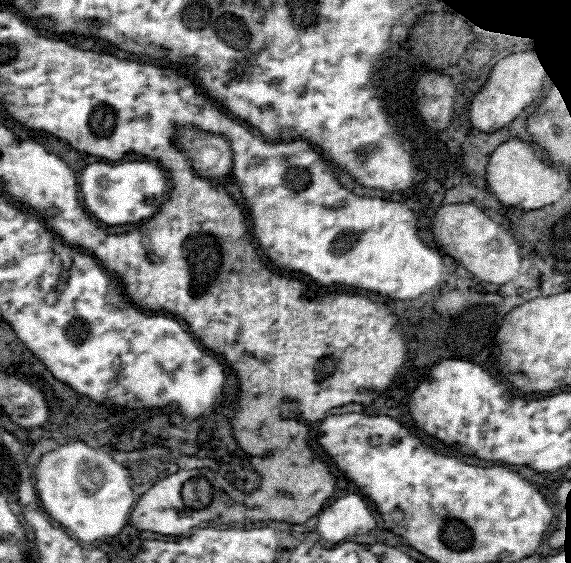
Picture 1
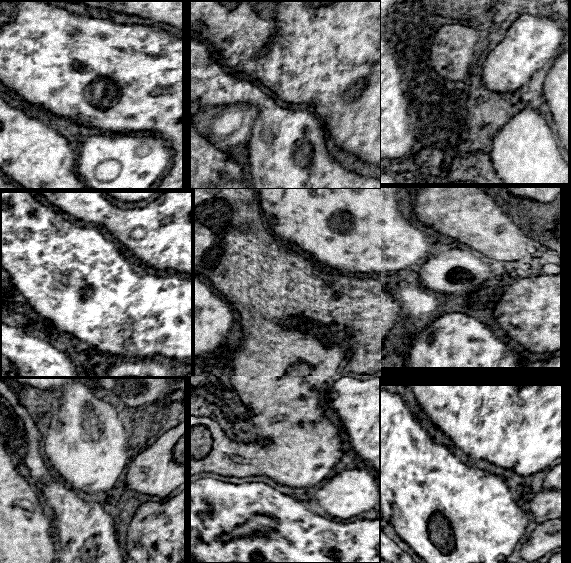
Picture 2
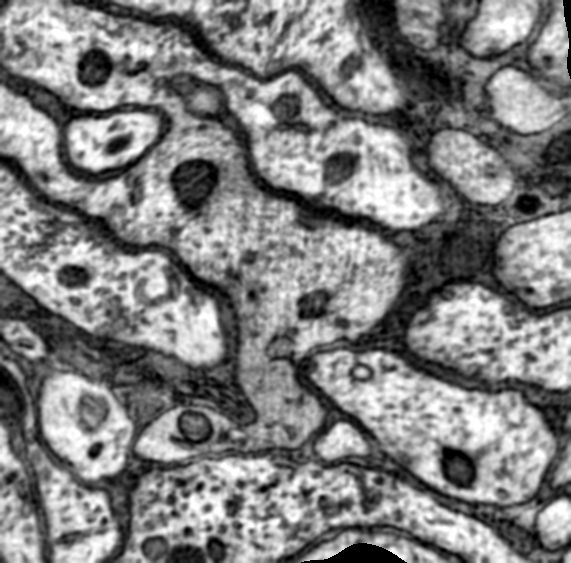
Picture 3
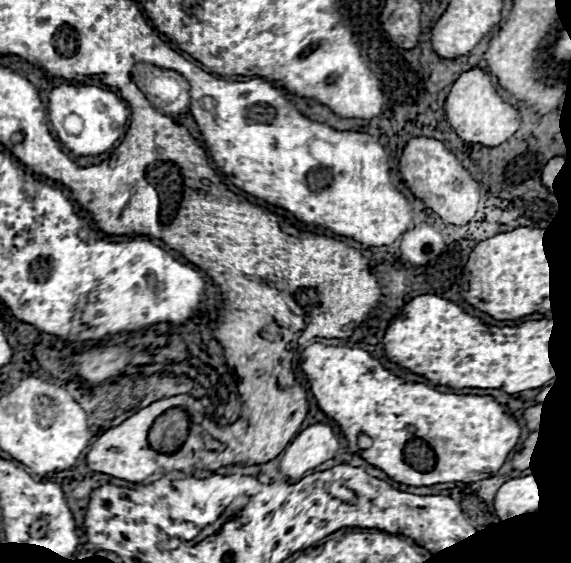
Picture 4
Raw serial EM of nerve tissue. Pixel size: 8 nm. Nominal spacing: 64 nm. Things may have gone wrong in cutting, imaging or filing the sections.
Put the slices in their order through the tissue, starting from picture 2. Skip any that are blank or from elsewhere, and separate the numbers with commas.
2, 4, 1, 3

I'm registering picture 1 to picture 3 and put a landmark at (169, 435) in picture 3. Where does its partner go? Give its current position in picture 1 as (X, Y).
(168, 502)

